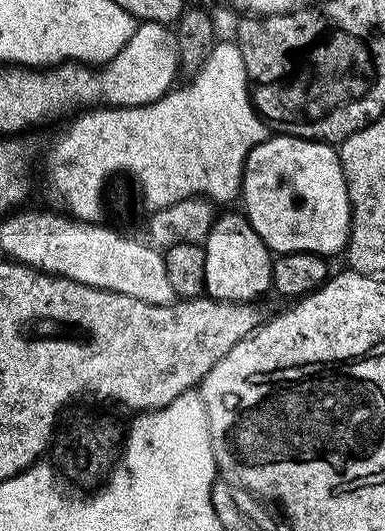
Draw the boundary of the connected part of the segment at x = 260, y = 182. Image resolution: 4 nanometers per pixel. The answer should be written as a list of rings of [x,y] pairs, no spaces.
[[[271,135],[253,147],[243,167],[242,201],[241,209],[247,222],[251,224],[253,231],[257,231],[257,235],[261,235],[272,254],[305,251],[332,255],[331,253],[342,254],[346,250],[347,237],[351,233],[349,191],[338,152],[322,141]]]

